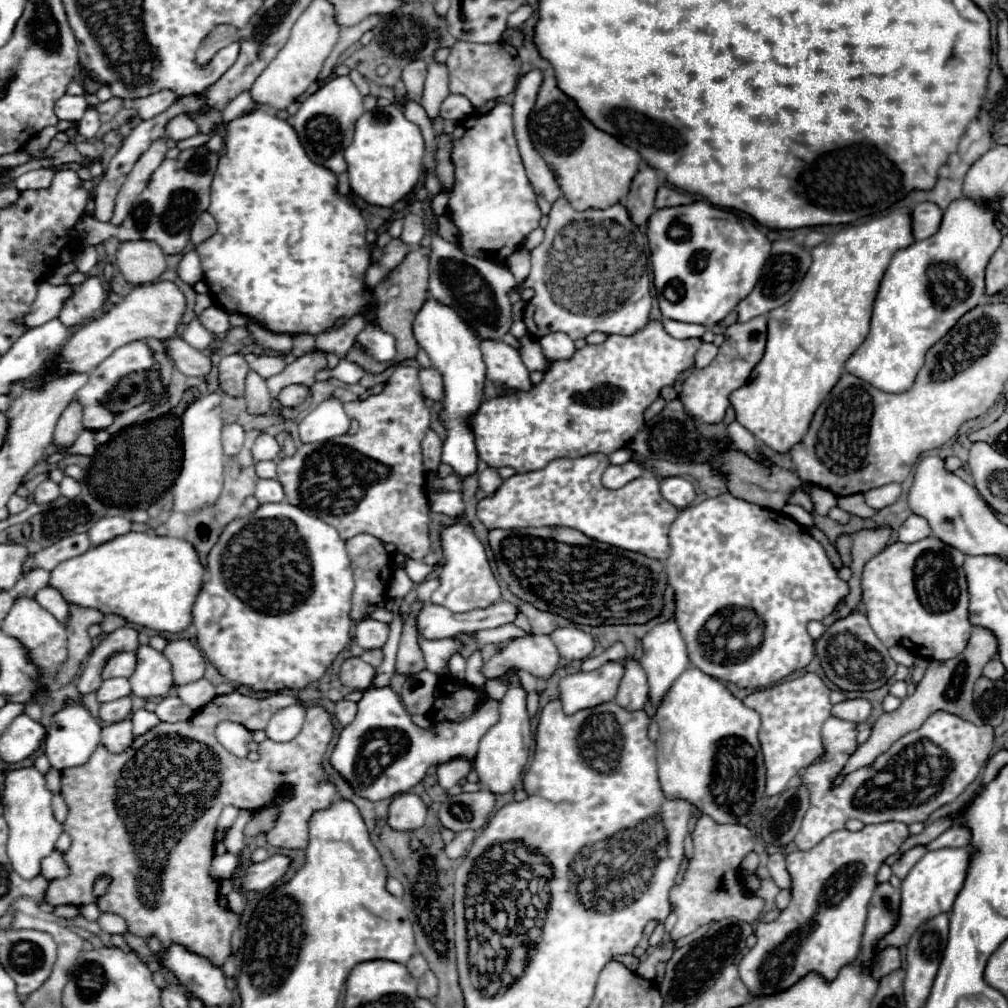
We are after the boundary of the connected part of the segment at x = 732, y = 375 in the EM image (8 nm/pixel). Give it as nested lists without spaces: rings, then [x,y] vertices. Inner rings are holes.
[[[759,315],[747,323],[733,323],[725,331],[725,343],[719,347],[717,357],[703,369],[693,369],[691,375],[683,381],[679,399],[689,417],[695,417],[707,425],[721,423],[725,411],[731,407],[729,395],[747,383],[751,371],[757,367],[767,345],[767,317]]]

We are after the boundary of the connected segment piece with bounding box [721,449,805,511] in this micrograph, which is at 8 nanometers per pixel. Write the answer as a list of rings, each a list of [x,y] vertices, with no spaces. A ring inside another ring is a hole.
[[[737,449],[725,451],[723,457],[721,457],[721,463],[723,463],[721,471],[725,471],[729,475],[729,481],[727,481],[729,493],[735,495],[737,499],[761,505],[765,509],[781,511],[783,503],[787,503],[787,499],[789,499],[789,493],[795,491],[795,489],[799,489],[801,485],[805,485],[805,481],[801,481],[793,471],[785,471],[785,469],[777,467],[777,465],[755,463],[755,461],[751,461],[747,455],[743,455]]]

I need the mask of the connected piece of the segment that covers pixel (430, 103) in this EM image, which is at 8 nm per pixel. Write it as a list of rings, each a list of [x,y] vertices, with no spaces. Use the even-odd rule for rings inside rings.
[[[431,61],[427,81],[425,81],[425,91],[423,91],[423,97],[419,99],[419,103],[425,107],[429,117],[437,117],[439,115],[439,105],[447,95],[449,95],[447,67],[443,63]]]

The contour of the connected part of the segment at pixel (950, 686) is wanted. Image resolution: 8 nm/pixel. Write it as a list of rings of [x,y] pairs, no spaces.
[[[973,627],[969,645],[965,647],[965,651],[961,655],[957,655],[955,659],[947,659],[943,663],[939,663],[939,661],[933,659],[929,663],[927,671],[925,671],[925,677],[917,683],[915,693],[909,695],[909,697],[905,697],[903,703],[901,703],[901,707],[897,711],[883,713],[875,721],[871,737],[863,745],[859,745],[859,749],[853,753],[853,757],[849,759],[849,763],[847,763],[847,767],[845,767],[843,773],[851,773],[851,771],[855,771],[859,767],[871,765],[877,755],[881,755],[883,751],[887,751],[905,733],[919,729],[925,723],[925,719],[929,715],[933,715],[937,709],[955,713],[961,719],[967,719],[971,723],[979,723],[981,725],[983,721],[979,719],[979,715],[975,713],[975,707],[973,707],[973,683],[981,677],[981,671],[983,671],[985,663],[989,659],[993,659],[995,653],[997,653],[997,639],[995,639],[993,631],[987,631],[985,627]]]

